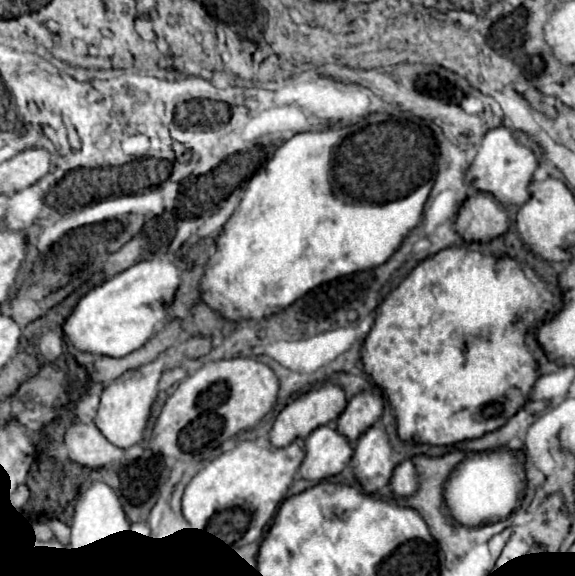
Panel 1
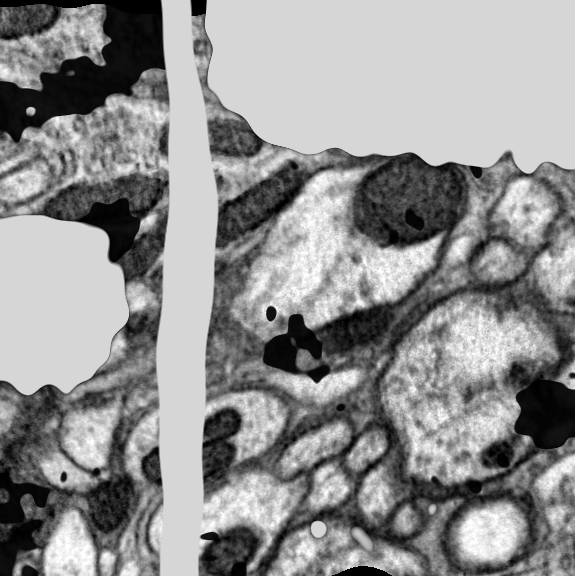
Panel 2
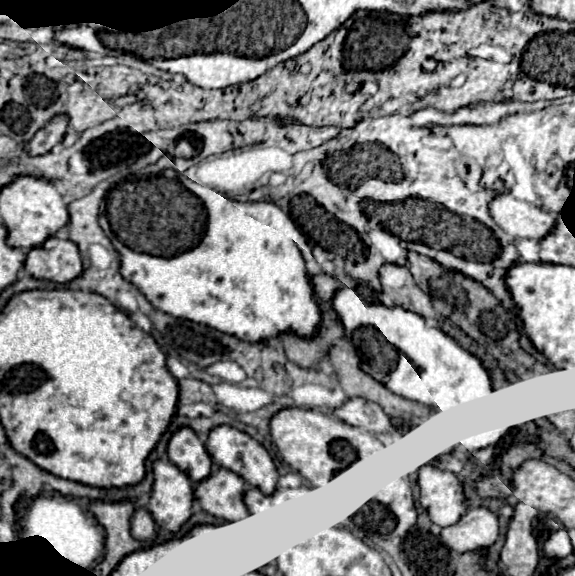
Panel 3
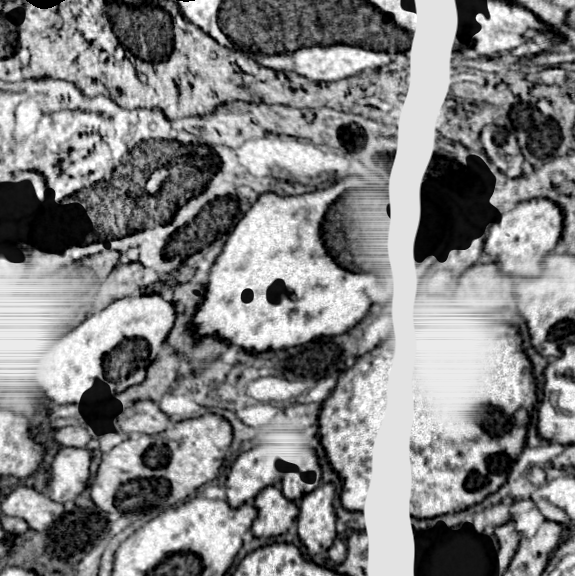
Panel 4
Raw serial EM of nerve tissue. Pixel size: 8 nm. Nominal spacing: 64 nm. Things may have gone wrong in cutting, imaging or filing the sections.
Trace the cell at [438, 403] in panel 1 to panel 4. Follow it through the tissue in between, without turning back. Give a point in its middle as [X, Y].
[438, 425]

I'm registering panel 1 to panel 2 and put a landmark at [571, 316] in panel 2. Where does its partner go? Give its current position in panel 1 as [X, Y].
[568, 262]

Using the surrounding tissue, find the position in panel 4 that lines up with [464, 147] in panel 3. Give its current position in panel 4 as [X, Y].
[66, 138]

